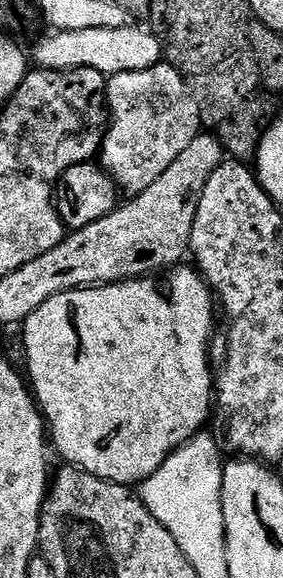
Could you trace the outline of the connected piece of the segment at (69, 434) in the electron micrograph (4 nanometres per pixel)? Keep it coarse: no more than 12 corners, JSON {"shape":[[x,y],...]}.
{"shape":[[197,268],[21,330],[63,462],[137,486],[207,428]]}

